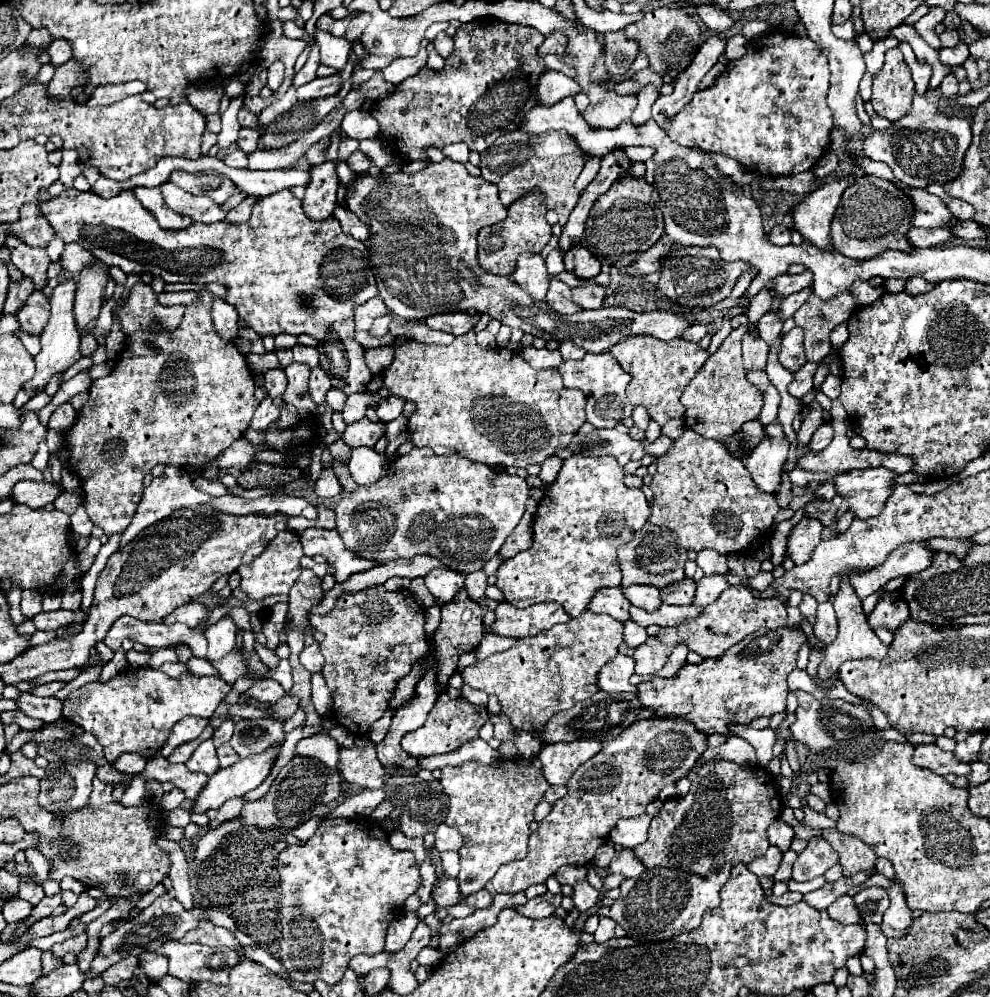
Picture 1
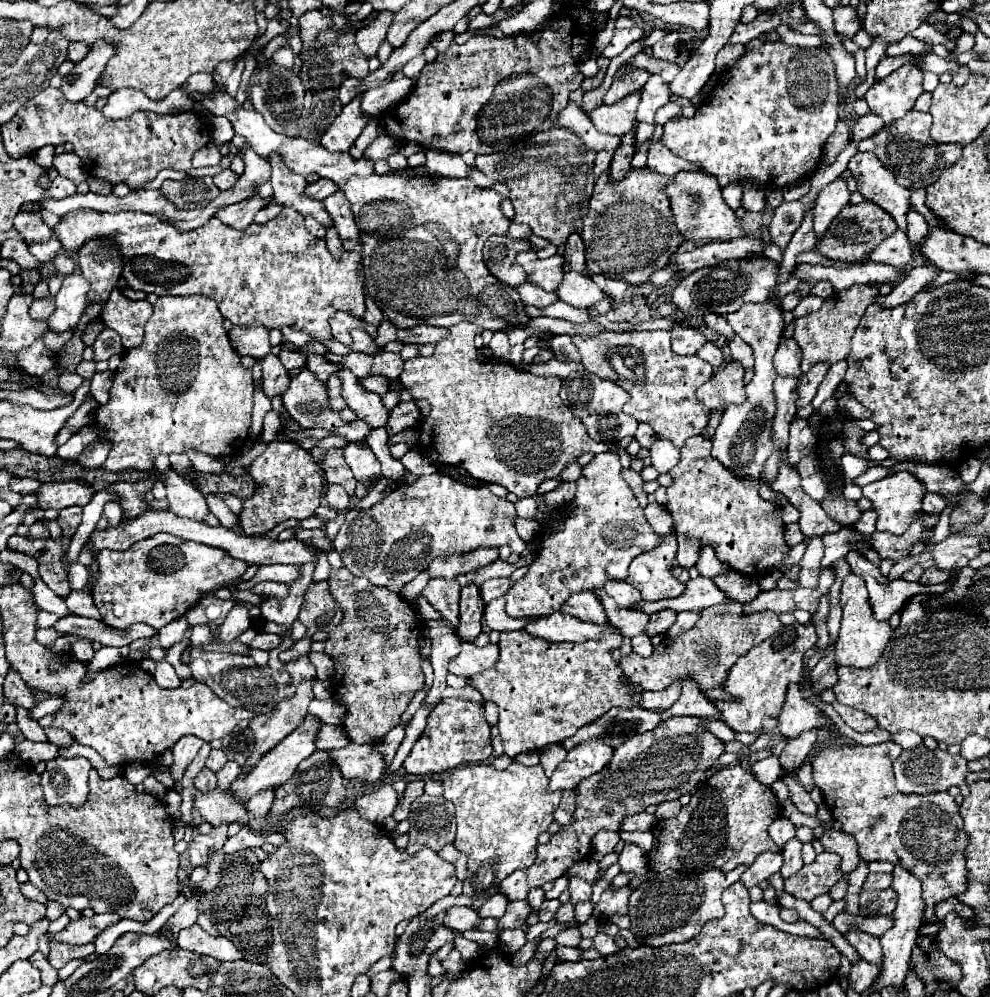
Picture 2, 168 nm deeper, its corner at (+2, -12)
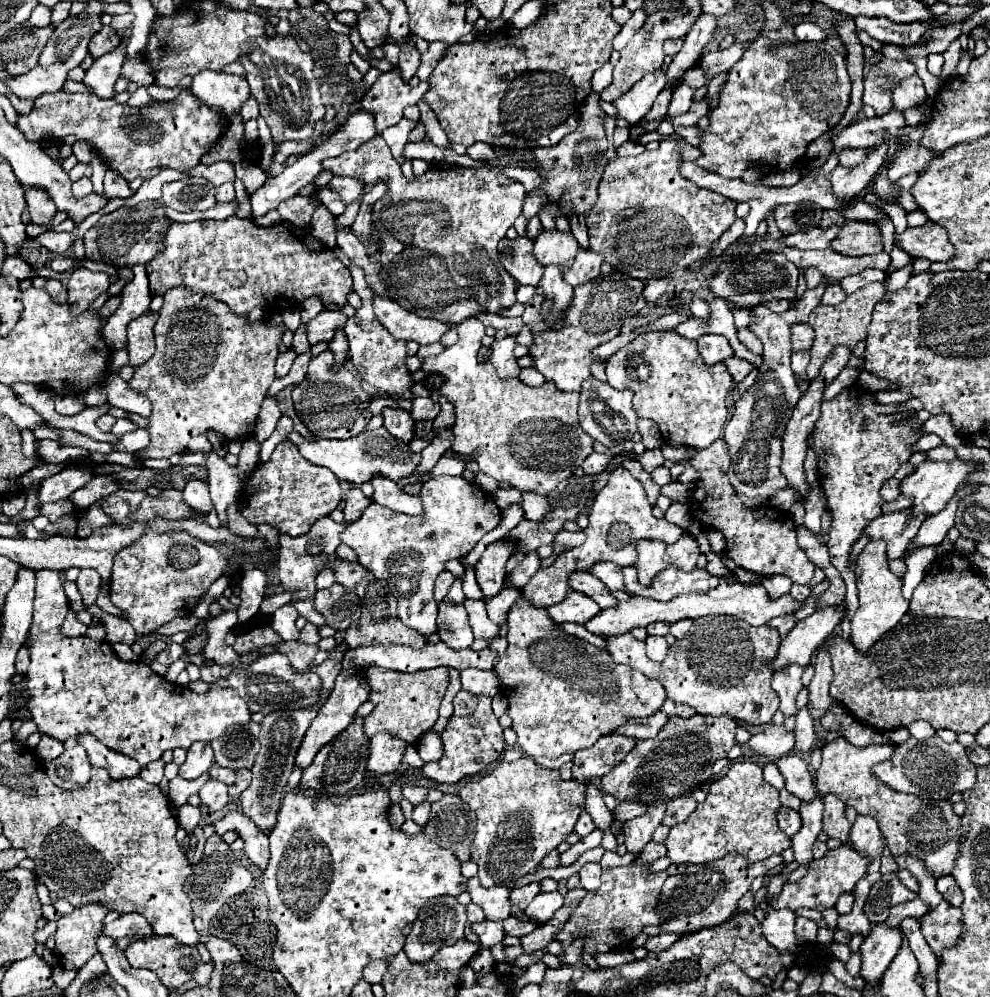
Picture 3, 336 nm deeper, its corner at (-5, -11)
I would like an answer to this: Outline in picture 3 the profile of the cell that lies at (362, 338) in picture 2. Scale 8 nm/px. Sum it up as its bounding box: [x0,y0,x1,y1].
[344,265,414,399]

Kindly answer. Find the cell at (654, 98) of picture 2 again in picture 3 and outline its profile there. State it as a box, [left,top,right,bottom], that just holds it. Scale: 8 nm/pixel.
[666,15,718,87]

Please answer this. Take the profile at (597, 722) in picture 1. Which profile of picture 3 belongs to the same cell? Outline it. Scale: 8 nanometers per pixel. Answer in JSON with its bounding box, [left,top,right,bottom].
[614,711,668,739]

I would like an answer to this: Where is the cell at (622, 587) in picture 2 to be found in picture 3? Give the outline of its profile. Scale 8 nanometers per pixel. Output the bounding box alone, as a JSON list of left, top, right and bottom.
[590,563,624,591]

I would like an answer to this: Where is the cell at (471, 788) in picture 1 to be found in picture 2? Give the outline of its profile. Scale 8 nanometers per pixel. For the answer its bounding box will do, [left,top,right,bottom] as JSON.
[443,762,561,894]

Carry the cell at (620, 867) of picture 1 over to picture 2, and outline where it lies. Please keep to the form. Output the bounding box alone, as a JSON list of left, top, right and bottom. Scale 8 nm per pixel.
[619,844,649,876]

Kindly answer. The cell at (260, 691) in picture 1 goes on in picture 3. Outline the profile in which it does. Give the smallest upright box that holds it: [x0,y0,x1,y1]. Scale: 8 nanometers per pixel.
[26,569,250,767]

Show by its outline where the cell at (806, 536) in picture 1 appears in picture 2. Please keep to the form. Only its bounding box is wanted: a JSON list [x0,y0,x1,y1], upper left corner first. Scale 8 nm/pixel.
[823,528,871,568]

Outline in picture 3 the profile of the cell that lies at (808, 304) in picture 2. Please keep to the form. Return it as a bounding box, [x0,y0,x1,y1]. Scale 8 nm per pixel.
[820,283,846,305]

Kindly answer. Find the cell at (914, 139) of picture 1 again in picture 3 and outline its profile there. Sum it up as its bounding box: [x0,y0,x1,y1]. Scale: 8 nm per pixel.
[807,111,938,183]

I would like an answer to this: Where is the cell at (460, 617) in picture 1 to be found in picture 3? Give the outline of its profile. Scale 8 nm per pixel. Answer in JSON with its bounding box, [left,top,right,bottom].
[474,541,514,599]

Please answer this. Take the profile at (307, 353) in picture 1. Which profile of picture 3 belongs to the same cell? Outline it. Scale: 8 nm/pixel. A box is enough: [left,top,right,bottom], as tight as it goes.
[276,349,298,377]

